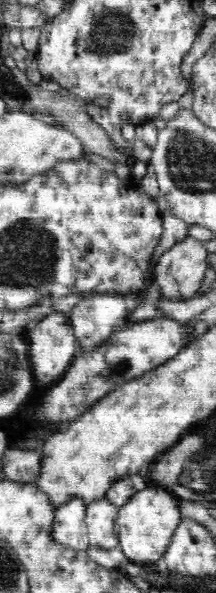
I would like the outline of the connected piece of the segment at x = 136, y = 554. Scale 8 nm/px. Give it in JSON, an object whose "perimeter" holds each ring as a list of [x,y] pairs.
{"perimeter":[[[149,481],[145,488],[135,491],[129,501],[118,508],[114,526],[120,541],[119,546],[137,564],[161,561],[176,529],[185,519],[181,515],[177,497],[169,491],[167,487]]]}

